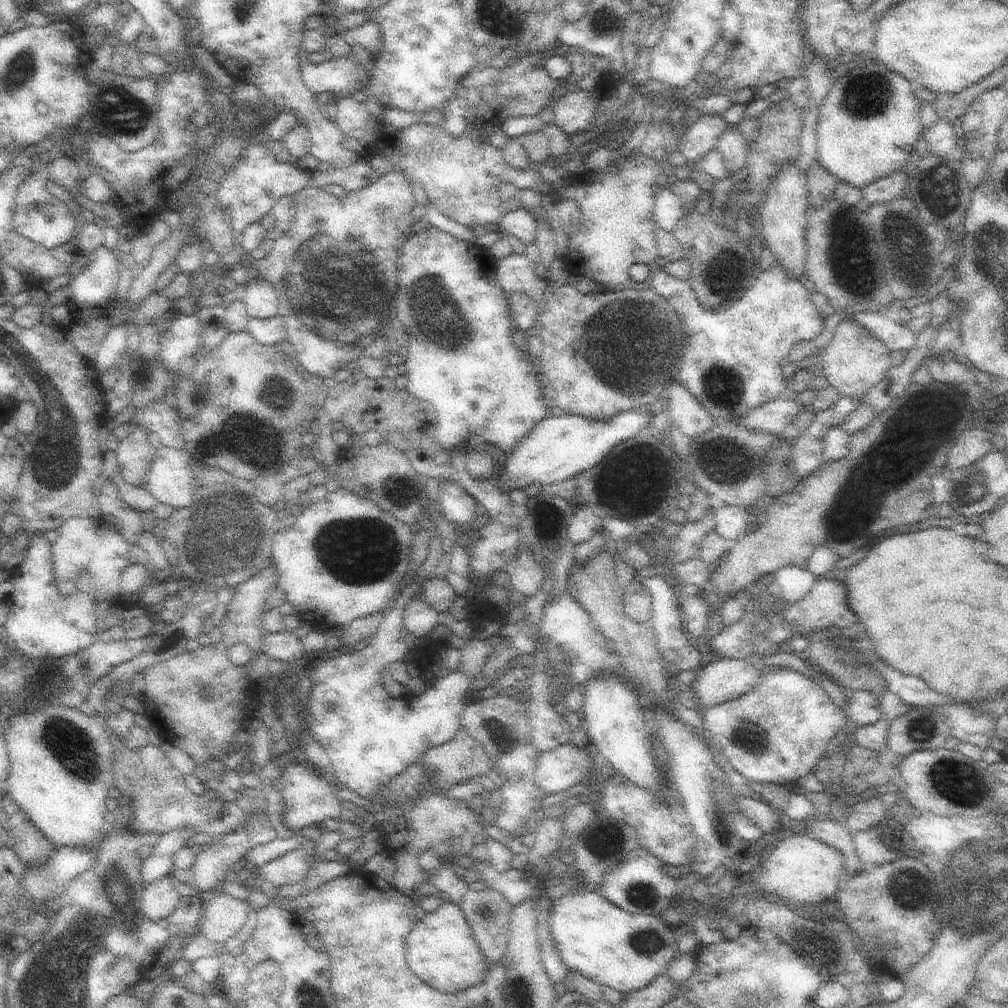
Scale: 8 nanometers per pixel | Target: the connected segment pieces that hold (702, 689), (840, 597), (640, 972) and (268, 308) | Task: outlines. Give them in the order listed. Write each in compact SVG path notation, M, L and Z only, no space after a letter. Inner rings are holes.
M717 660L703 668L691 688L699 698L699 714L709 708L749 694L761 678L761 668L753 668L749 660Z
M819 576L815 578L813 586L811 586L811 592L807 592L803 596L803 600L791 604L787 610L785 610L785 620L789 622L789 628L795 632L795 634L815 634L819 630L829 630L829 628L851 628L853 624L859 622L857 614L853 614L851 606L849 606L849 600L847 600L847 586L843 580L831 580L831 576Z
M599 890L565 894L551 906L551 934L569 972L581 972L625 996L647 988L677 958L677 932L663 916L629 914L607 902Z
M255 274L247 278L247 294L243 302L251 318L269 320L279 314L279 298L277 298L275 288L267 280Z

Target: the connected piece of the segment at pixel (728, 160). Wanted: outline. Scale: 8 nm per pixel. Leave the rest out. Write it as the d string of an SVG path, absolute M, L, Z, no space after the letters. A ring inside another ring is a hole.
M729 124L723 136L717 140L717 150L721 150L725 160L725 170L729 174L735 174L737 170L743 170L747 166L747 150L749 144L745 142L739 126Z

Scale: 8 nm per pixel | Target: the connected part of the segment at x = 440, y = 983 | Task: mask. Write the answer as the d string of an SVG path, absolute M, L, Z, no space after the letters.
M445 902L435 912L425 912L421 922L413 926L407 936L407 962L409 968L421 978L427 986L443 994L463 994L465 990L485 984L491 972L491 964L485 958L481 946L475 940L475 934L461 910L461 906Z

